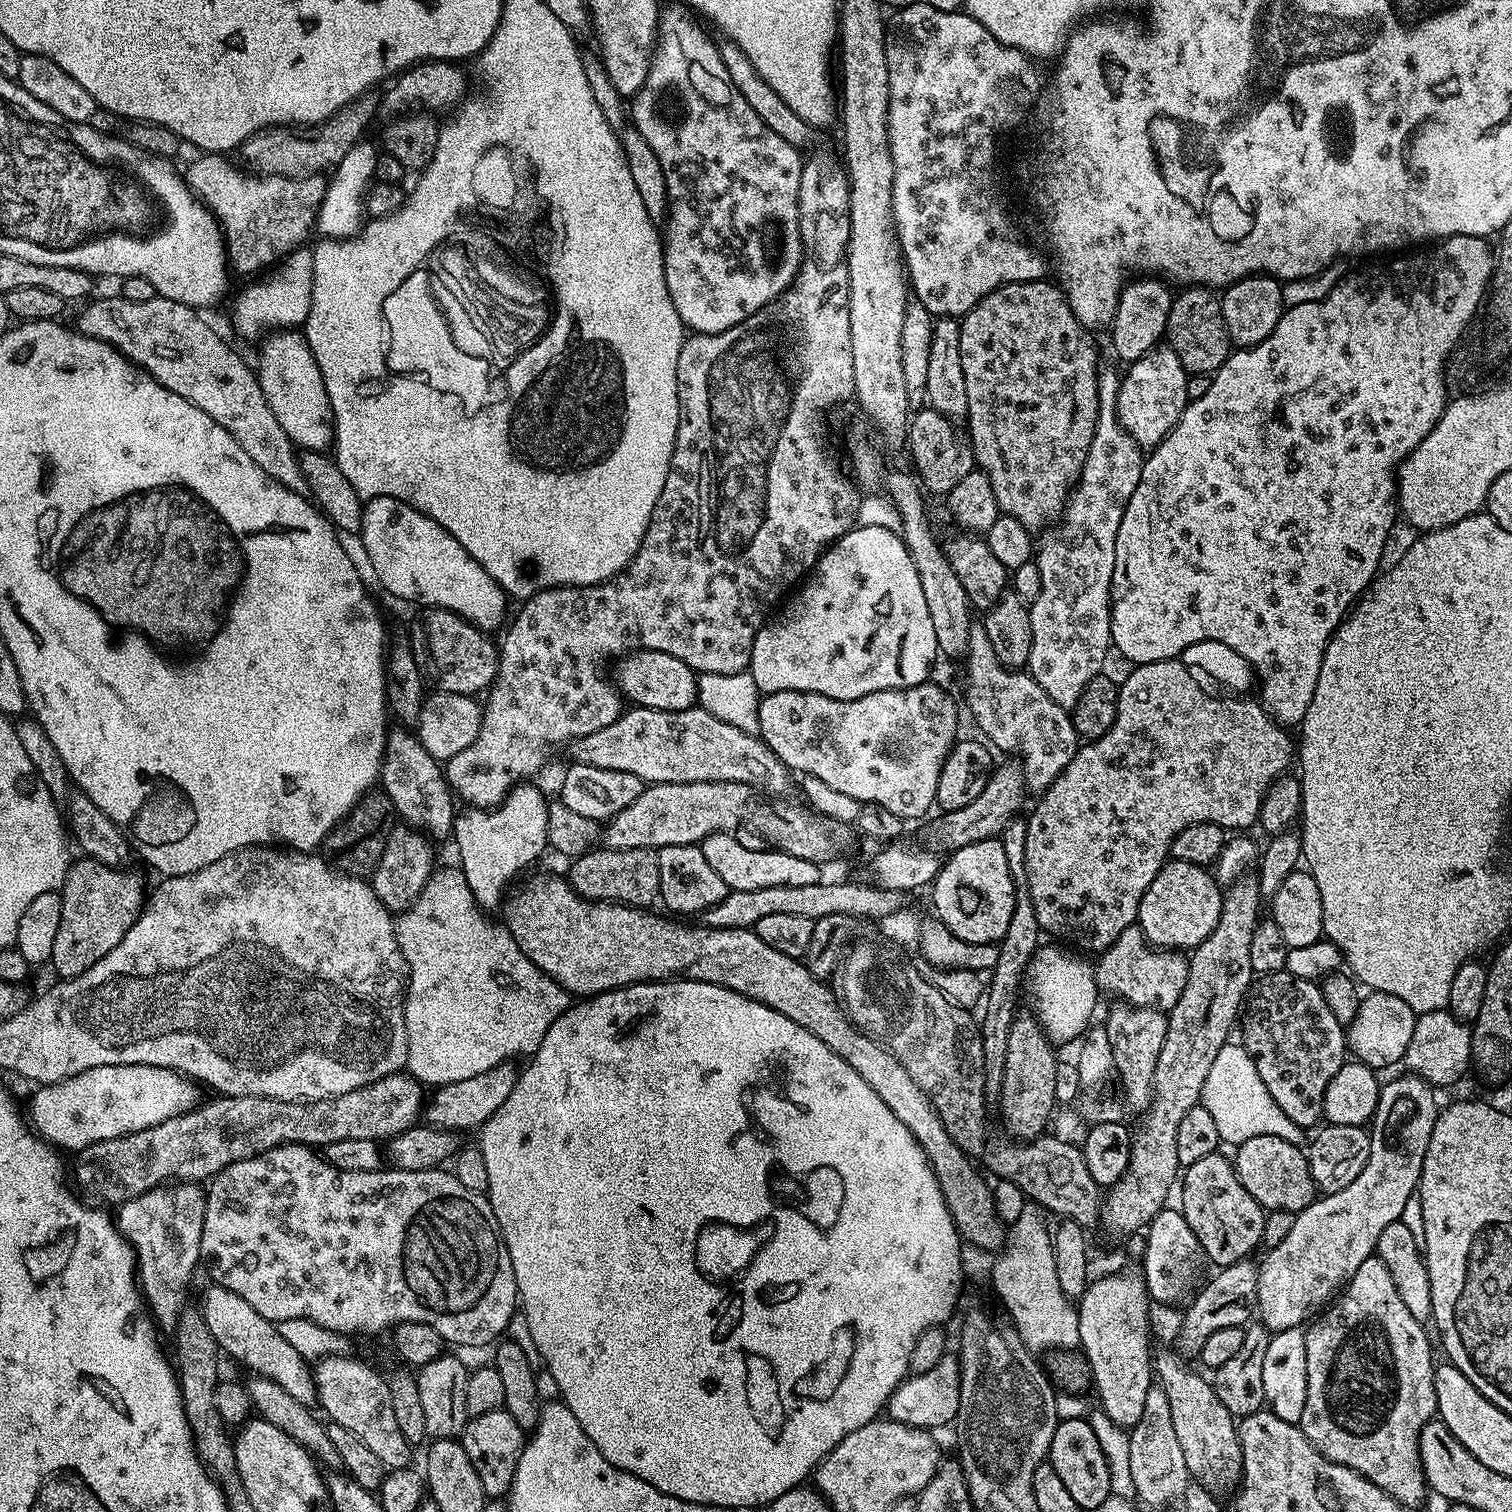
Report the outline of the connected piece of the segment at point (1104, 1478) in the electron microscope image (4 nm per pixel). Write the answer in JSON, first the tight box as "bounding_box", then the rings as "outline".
{"bounding_box":[1046,1418,1114,1510],"outline":[[[1084,1418],[1060,1420],[1052,1435],[1046,1460],[1052,1465],[1054,1474],[1058,1474],[1058,1478],[1062,1478],[1062,1486],[1066,1486],[1066,1490],[1070,1490],[1070,1498],[1074,1498],[1074,1502],[1078,1502],[1081,1510],[1094,1510],[1098,1506],[1102,1506],[1102,1502],[1106,1502],[1108,1496],[1113,1495],[1114,1488],[1112,1488],[1112,1468],[1108,1465],[1108,1456],[1104,1453],[1104,1448],[1100,1445],[1095,1430],[1086,1421],[1087,1419]]]}

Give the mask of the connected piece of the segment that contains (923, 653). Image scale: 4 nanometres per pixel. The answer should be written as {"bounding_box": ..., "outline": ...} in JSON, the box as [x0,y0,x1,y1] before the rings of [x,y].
{"bounding_box":[750,526,938,700],"outline":[[[856,526],[845,532],[787,600],[788,605],[776,617],[760,625],[752,643],[750,673],[761,693],[817,692],[835,700],[857,700],[875,692],[916,688],[929,679],[932,659],[938,656],[934,609],[922,594],[920,574],[908,545],[895,531]]]}

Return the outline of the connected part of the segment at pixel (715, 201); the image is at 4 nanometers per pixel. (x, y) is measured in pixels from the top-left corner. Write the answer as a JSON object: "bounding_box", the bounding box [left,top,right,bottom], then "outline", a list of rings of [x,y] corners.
{"bounding_box":[630,20,804,336],"outline":[[[668,20],[662,24],[662,31],[658,36],[658,47],[655,49],[652,66],[648,71],[648,78],[639,92],[636,93],[630,104],[631,123],[650,142],[650,150],[654,150],[659,165],[666,176],[666,190],[668,191],[668,208],[666,229],[666,243],[664,249],[664,273],[666,274],[666,286],[670,298],[680,315],[680,321],[685,329],[696,334],[709,336],[715,332],[721,332],[727,328],[733,328],[738,322],[750,318],[758,310],[762,310],[768,304],[779,300],[792,286],[800,264],[804,261],[804,242],[800,233],[800,211],[798,210],[798,190],[802,178],[802,156],[796,153],[796,144],[785,136],[780,136],[774,130],[764,124],[762,118],[750,108],[739,90],[734,87],[727,74],[726,66],[720,57],[720,49],[717,43],[703,32],[696,24],[688,20]]]}

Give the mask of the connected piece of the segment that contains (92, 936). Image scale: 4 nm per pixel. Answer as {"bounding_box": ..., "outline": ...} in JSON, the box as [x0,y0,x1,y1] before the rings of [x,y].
{"bounding_box":[50,858,142,980],"outline":[[[80,858],[68,869],[64,886],[60,892],[62,922],[58,922],[58,935],[54,938],[54,950],[50,968],[57,972],[60,980],[72,980],[78,974],[90,970],[126,934],[128,927],[142,911],[140,888],[124,877],[120,870],[106,867],[96,860]]]}

